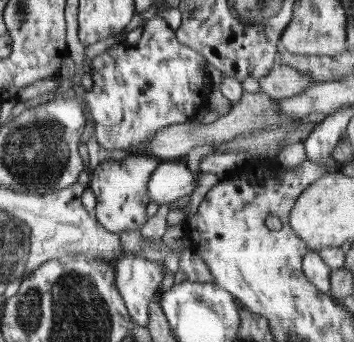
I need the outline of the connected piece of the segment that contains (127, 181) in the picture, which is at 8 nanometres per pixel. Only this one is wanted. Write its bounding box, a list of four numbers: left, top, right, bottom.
[89,153,160,235]

